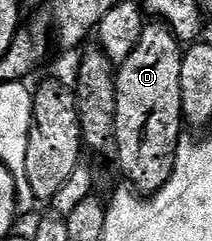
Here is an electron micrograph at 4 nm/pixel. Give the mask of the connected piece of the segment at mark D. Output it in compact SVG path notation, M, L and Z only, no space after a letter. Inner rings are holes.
M160 22L146 23L139 38L139 46L131 50L127 62L117 69L117 113L115 114L115 138L117 139L116 163L121 163L121 172L126 181L142 194L159 191L171 178L177 147L183 143L181 128L181 95L179 94L179 66L183 45L175 38L169 27Z

